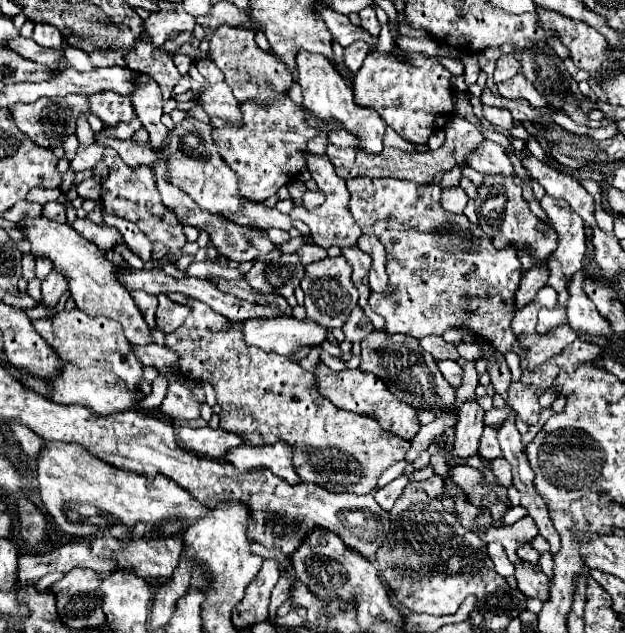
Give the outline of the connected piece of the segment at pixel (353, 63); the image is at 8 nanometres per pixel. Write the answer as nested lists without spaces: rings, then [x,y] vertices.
[[[355,41],[353,45],[349,45],[349,47],[345,47],[345,57],[343,57],[343,63],[347,65],[347,69],[349,71],[359,71],[359,67],[361,67],[361,63],[365,61],[365,57],[367,57],[367,45],[363,43],[363,41]]]

